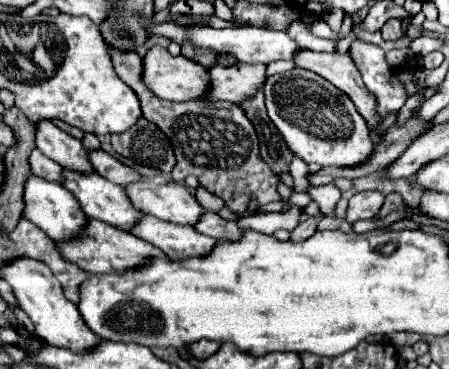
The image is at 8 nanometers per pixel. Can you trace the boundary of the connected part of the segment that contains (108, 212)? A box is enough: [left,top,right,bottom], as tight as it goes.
[61,168,141,230]

